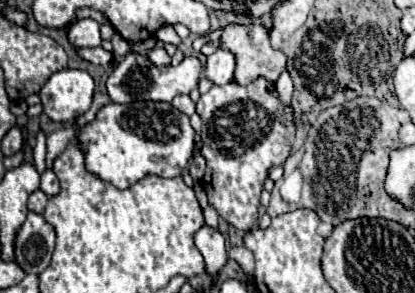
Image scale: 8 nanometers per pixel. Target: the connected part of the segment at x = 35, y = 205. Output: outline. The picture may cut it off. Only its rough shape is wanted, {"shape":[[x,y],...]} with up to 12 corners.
{"shape":[[41,189],[29,195],[29,209],[43,213],[47,195]]}

